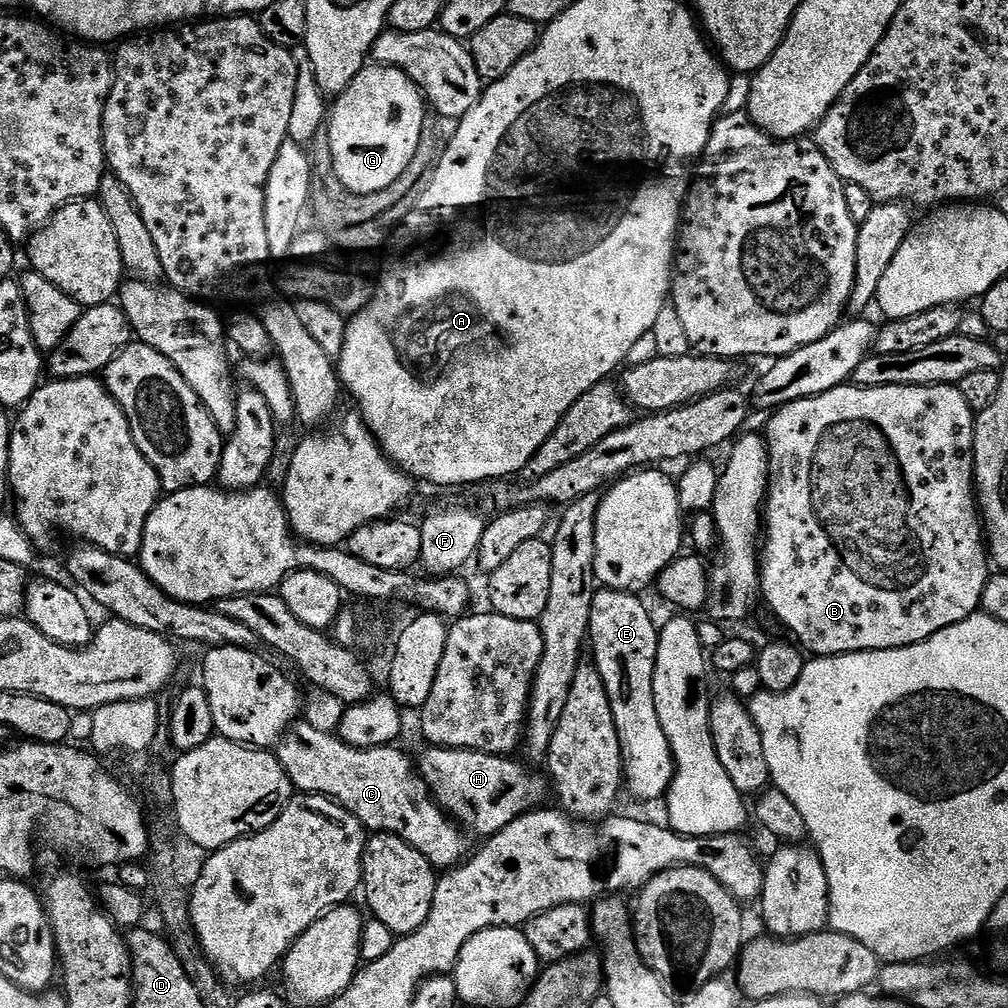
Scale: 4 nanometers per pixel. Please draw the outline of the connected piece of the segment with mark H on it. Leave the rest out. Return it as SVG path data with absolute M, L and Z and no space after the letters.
M435 746L425 747L425 752L418 756L418 771L432 795L436 798L436 803L449 813L451 819L459 822L461 825L473 828L480 835L480 838L493 836L495 832L500 832L514 818L522 814L532 812L541 807L544 800L550 796L550 780L547 775L539 776L536 772L531 772L527 768L527 763L519 764L508 756L495 756L485 752L471 752L465 748L437 748Z

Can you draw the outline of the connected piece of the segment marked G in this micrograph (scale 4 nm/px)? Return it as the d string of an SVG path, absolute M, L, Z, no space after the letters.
M365 66L333 104L326 120L330 150L346 190L373 194L396 182L418 148L426 117L426 101L416 83L400 68Z

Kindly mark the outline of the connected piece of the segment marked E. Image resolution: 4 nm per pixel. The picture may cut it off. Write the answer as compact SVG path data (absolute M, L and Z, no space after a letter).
M613 588L597 591L594 602L590 606L590 641L591 659L598 674L602 674L602 682L606 686L606 694L610 698L610 710L614 714L614 726L618 730L618 742L622 750L624 763L624 784L632 791L636 800L665 799L667 790L672 784L672 775L676 773L676 763L670 750L670 742L666 742L666 734L662 730L662 722L658 722L658 710L654 707L654 666L658 658L658 642L660 628L652 621L646 605L640 601L639 595L631 592L616 592Z

